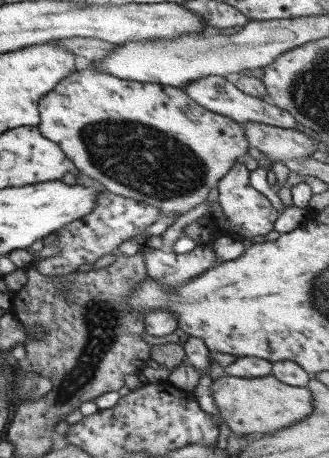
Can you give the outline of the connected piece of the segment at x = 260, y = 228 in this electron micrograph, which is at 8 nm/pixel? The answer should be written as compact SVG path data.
M247 161L235 164L234 168L223 176L217 185L219 207L227 219L227 229L229 230L226 235L234 239L242 239L246 243L250 241L248 237L265 236L274 231L274 224L279 216L279 212L273 208L269 199L249 183L249 173L251 173L252 167Z

